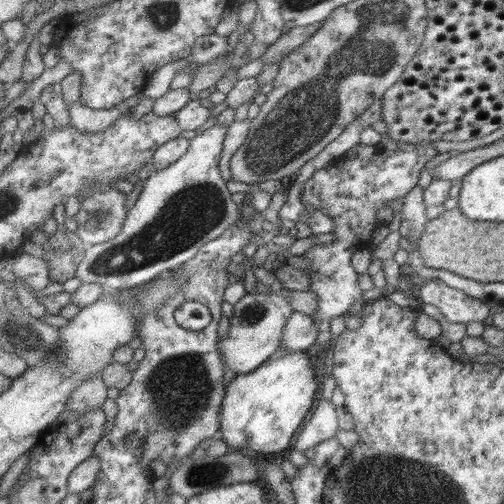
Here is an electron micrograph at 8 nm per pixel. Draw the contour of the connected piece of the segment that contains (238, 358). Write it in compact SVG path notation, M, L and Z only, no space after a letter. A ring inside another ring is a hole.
M261 289L257 292L245 293L236 304L229 320L227 333L218 339L221 360L224 368L233 370L235 375L253 372L265 359L279 348L279 339L283 333L286 319L295 312L287 303L287 299L274 290Z

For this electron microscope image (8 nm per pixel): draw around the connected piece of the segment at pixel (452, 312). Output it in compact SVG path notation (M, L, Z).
M429 280L415 290L419 303L430 304L439 309L448 322L467 324L471 321L487 323L491 316L490 309L483 302L467 296L461 289L447 286L441 280Z

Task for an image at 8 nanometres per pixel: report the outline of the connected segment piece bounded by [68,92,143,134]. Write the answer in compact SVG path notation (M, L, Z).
M141 92L135 93L131 97L121 101L121 104L109 108L109 110L97 110L82 105L79 101L75 102L75 104L69 104L71 122L81 132L87 132L87 134L89 132L101 132L101 130L109 128L115 122L115 118L119 118L121 114L125 114L129 108L137 106L137 102L141 100L142 95Z

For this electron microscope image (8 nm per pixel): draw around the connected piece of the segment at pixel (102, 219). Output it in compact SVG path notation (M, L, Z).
M119 190L90 192L73 217L77 223L76 235L86 245L111 240L123 229L127 210L126 195Z

